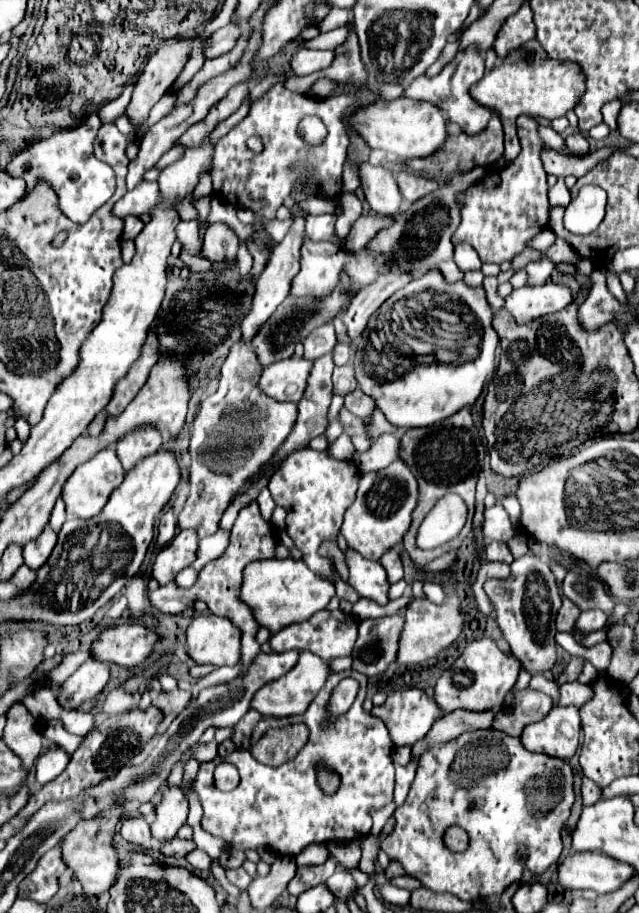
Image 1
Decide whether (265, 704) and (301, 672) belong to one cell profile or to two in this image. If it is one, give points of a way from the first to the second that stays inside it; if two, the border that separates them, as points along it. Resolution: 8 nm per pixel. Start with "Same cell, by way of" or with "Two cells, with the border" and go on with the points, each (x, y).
Same cell, by way of (291, 706)

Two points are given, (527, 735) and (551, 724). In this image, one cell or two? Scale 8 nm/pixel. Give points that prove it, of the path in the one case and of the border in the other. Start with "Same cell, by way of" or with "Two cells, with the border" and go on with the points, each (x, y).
Same cell, by way of (544, 731)

